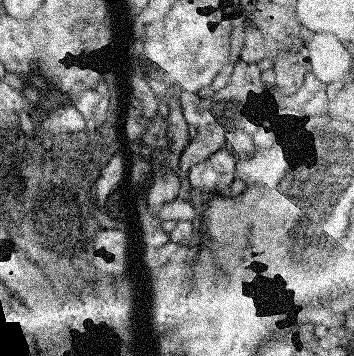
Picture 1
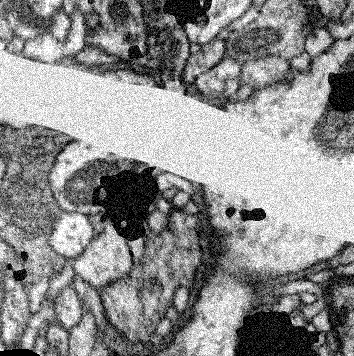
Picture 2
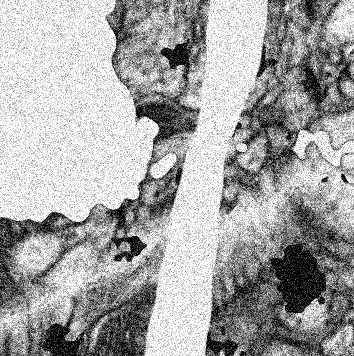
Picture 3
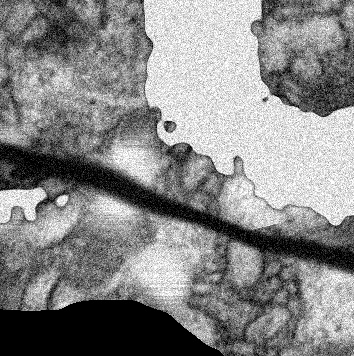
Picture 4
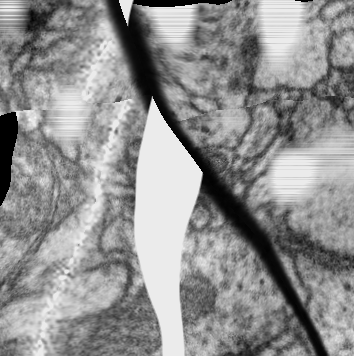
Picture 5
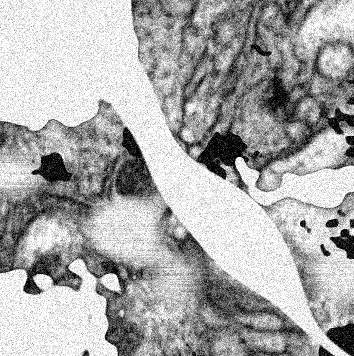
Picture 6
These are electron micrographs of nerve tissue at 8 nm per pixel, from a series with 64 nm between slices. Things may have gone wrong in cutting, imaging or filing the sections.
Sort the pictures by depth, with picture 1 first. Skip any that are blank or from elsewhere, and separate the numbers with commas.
1, 2, 3, 6, 4, 5

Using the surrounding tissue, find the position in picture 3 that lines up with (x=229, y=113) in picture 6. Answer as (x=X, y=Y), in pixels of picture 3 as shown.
(x=275, y=87)

